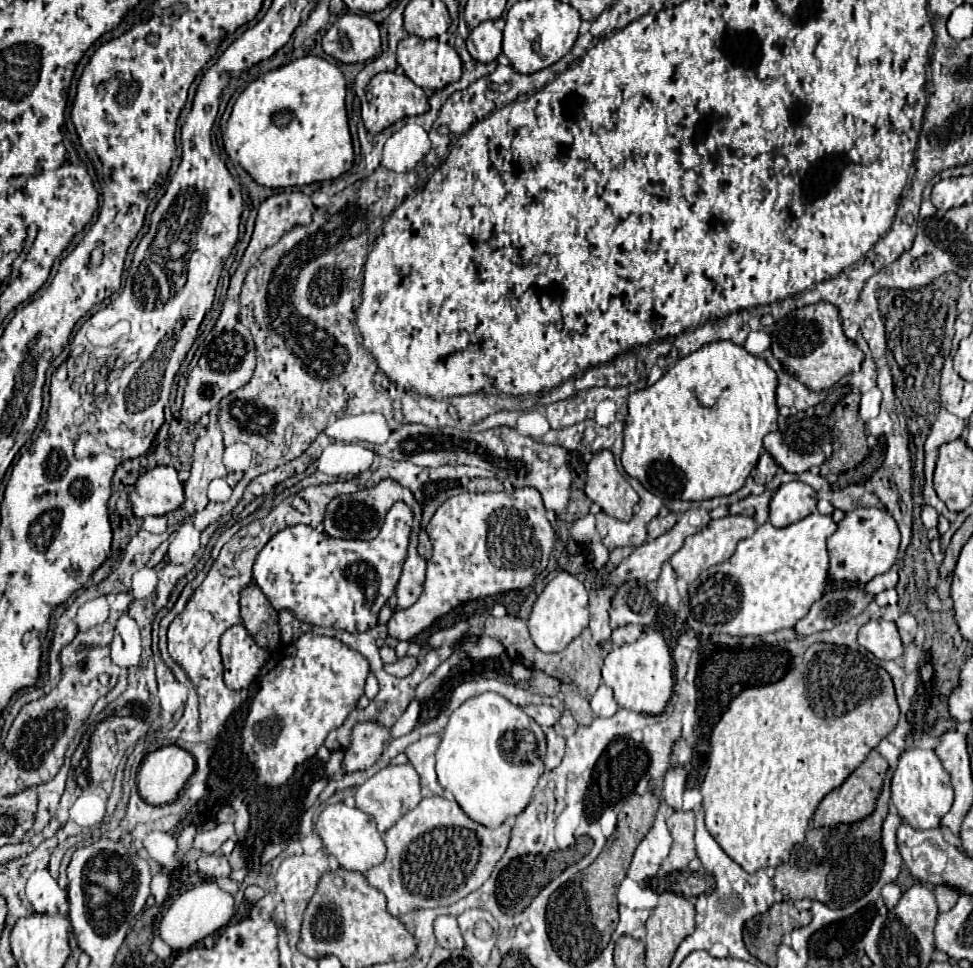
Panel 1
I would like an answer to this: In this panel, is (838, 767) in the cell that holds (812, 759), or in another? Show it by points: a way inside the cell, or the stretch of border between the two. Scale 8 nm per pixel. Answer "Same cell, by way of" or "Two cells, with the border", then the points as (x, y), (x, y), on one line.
Same cell, by way of (825, 750)

